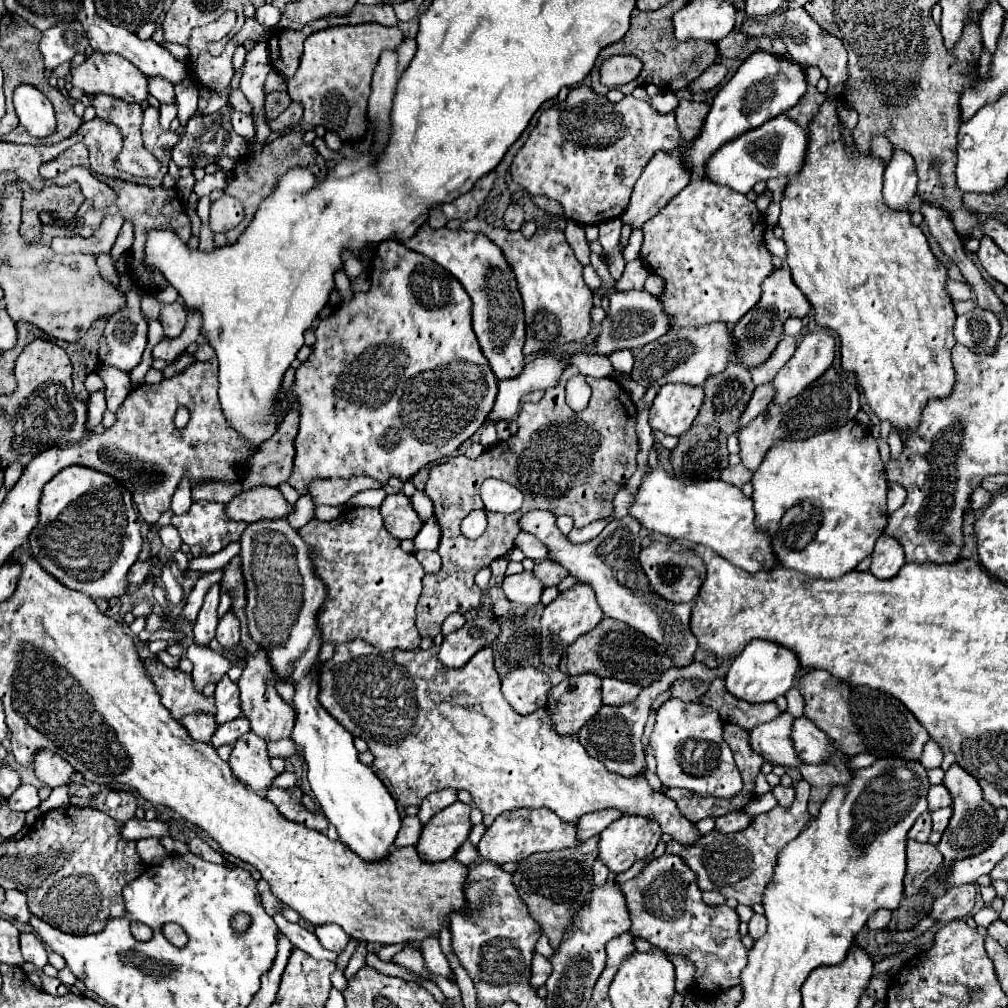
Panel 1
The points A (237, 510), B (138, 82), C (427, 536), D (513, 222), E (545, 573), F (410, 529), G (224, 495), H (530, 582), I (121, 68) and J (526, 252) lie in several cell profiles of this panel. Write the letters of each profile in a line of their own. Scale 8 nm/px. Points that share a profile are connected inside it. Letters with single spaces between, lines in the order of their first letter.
A
B I
C
D
E
F
G
H
J

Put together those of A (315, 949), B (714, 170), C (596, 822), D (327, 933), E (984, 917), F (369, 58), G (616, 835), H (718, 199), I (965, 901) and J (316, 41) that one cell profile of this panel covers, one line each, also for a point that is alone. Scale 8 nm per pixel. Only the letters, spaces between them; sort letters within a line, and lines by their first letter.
A
B
C
D
E
F J
G
H
I

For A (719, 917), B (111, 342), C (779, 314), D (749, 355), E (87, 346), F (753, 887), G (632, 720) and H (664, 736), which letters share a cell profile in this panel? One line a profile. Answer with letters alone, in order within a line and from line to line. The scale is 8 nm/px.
A
B
C D
E
F
G
H

